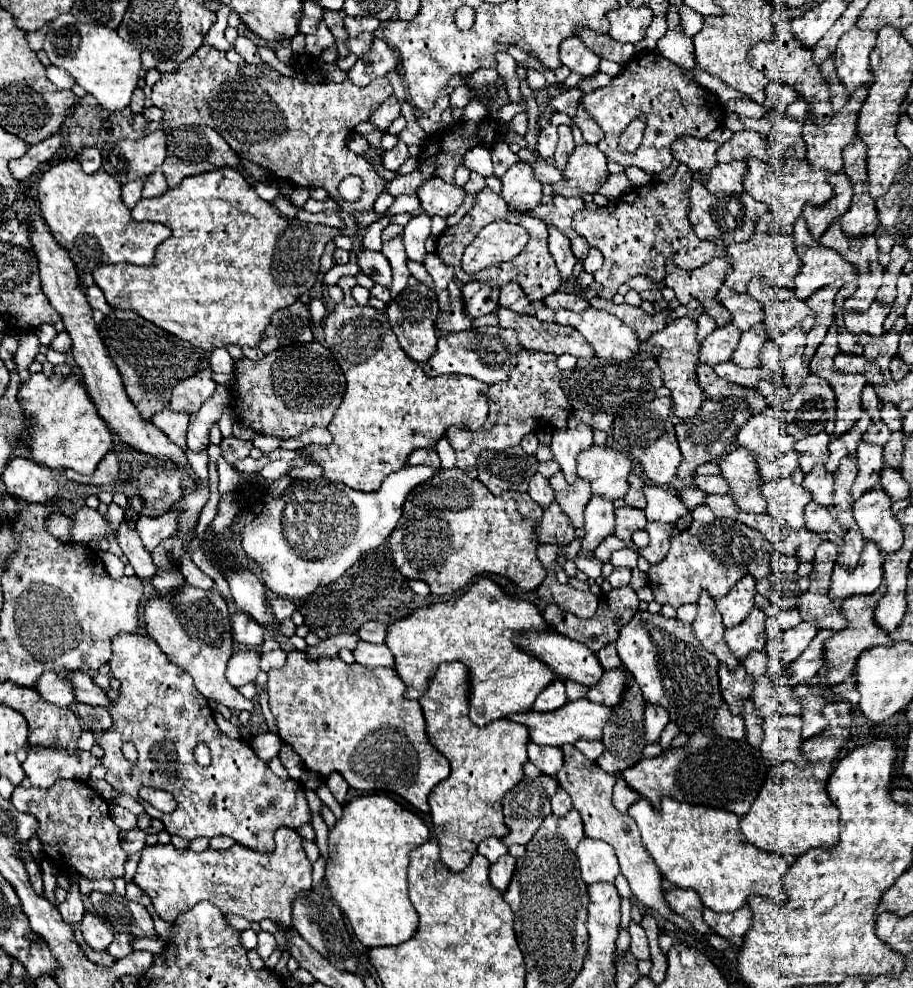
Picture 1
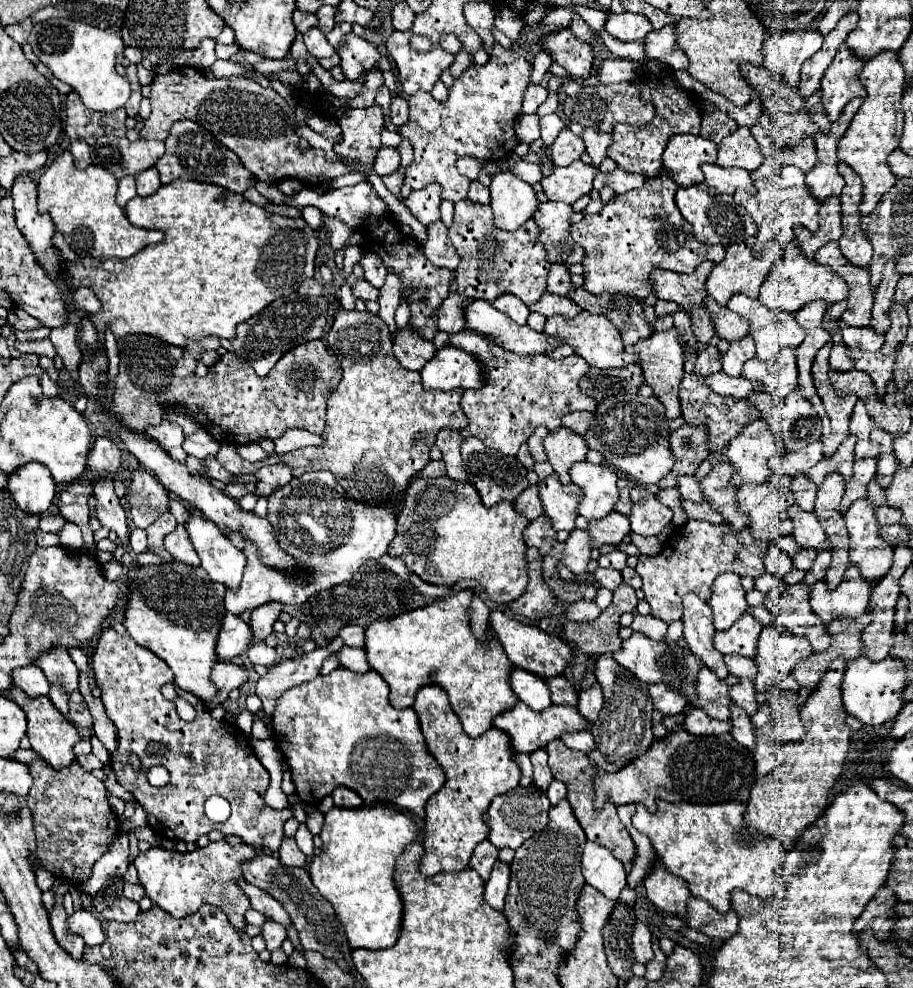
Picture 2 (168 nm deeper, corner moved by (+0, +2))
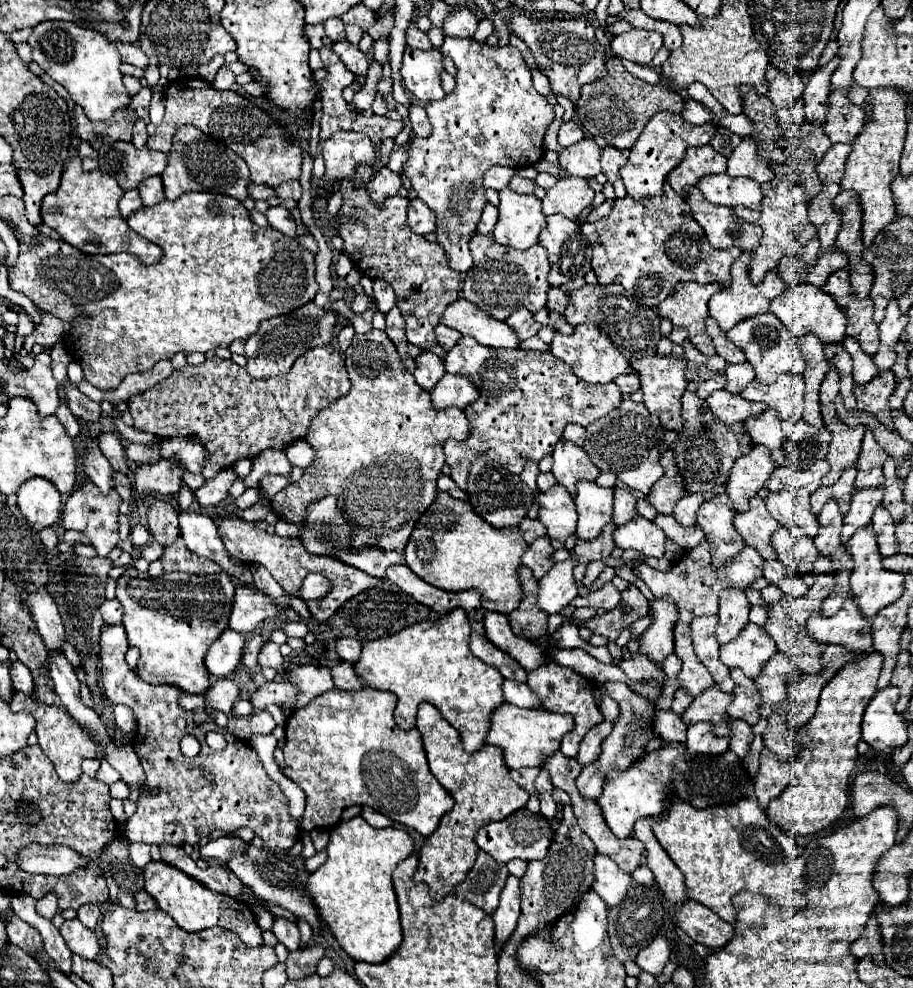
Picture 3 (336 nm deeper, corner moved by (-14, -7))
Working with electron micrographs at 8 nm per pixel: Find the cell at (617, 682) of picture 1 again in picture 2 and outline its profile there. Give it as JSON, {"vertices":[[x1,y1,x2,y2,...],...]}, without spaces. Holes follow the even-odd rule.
{"vertices":[[593,685,593,687,587,687,583,691,579,691,579,703,577,703,577,709,579,713,587,719,587,721,595,721,599,711,603,707,603,693,601,693,601,685]]}

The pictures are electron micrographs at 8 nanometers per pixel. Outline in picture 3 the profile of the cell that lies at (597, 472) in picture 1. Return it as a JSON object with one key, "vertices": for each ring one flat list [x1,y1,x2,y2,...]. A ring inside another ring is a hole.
{"vertices":[[595,482,577,484,577,530,575,536,581,540,595,540,601,534,601,528,611,522,613,514,613,488,601,488]]}

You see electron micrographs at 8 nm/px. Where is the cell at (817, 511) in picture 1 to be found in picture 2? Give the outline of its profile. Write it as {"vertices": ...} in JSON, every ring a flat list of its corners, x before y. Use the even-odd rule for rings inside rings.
{"vertices":[[791,505,787,509,789,519,793,521,793,537,799,547,817,547,821,541,827,539,817,515,801,511,797,505]]}

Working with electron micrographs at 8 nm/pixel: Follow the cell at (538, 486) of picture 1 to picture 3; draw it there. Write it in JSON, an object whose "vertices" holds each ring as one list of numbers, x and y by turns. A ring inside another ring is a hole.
{"vertices":[[523,518,523,520,521,520,521,524,519,524,519,528,521,528,523,538,525,538,525,542,527,542,527,544,533,544,533,540,535,540,535,538,545,536,545,528,543,528,543,524,541,524,539,520]]}

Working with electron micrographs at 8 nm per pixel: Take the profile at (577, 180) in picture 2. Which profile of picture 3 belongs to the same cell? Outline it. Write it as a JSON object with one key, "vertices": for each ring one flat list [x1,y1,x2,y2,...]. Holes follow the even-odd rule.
{"vertices":[[567,176,559,178,553,188,547,190,545,198,541,198,543,214,563,214,569,220,577,220,583,208,593,202,595,192,589,188,585,178]]}

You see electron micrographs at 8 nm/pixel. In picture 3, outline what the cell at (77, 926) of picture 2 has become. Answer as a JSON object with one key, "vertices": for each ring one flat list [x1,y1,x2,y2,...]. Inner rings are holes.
{"vertices":[[77,918,75,920,67,920,61,928,59,928,65,944,69,946,69,950,85,960,95,960,101,952,99,946,99,938,95,936,93,930,87,930]]}

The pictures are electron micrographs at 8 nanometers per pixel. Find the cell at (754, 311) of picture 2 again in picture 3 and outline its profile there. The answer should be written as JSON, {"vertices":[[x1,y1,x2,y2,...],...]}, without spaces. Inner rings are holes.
{"vertices":[[765,312,765,314,759,314,759,316,753,316,753,318,739,322,733,330,727,332,727,340,735,342,737,348,741,348,741,352,745,354,745,360,753,366,755,378,761,384,771,384,781,374,799,370,795,364,795,360,801,360,797,338,793,338,787,332,787,328,783,328,783,324,779,324,775,314,771,314,771,312]]}

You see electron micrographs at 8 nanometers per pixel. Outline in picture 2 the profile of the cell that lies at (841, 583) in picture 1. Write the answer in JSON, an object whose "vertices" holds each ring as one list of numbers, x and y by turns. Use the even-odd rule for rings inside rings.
{"vertices":[[851,565,835,589,829,589,825,581,817,581,809,603,825,623,837,617,857,617,869,607,871,587,873,583,865,583,865,579,861,579,861,571]]}

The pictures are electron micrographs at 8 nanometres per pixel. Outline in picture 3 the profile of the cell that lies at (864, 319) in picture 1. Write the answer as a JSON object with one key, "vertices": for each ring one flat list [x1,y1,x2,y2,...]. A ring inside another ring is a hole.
{"vertices":[[847,336,845,342,843,342,843,348,853,358,853,380,855,380,857,386,863,386,863,384,867,384,869,380,873,380,877,376,877,366,873,362,873,356,867,356,859,348,857,340,851,340]]}

